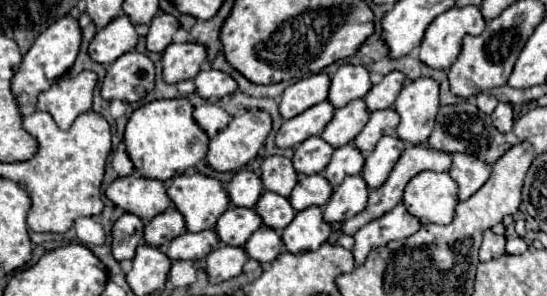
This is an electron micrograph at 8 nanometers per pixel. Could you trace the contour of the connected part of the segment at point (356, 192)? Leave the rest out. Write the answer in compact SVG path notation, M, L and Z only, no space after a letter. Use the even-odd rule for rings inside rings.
M351 175L335 189L333 197L323 209L323 217L329 223L345 221L361 213L367 207L367 199L369 199L367 183L363 181L361 175Z

